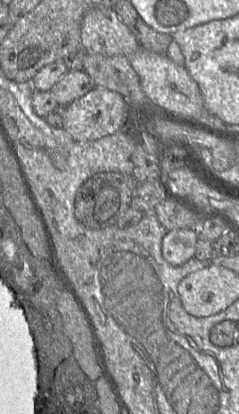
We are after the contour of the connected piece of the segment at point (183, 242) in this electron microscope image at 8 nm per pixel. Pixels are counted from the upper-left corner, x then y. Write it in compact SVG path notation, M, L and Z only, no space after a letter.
M197 229L170 230L162 241L163 258L173 266L180 266L194 257Z

